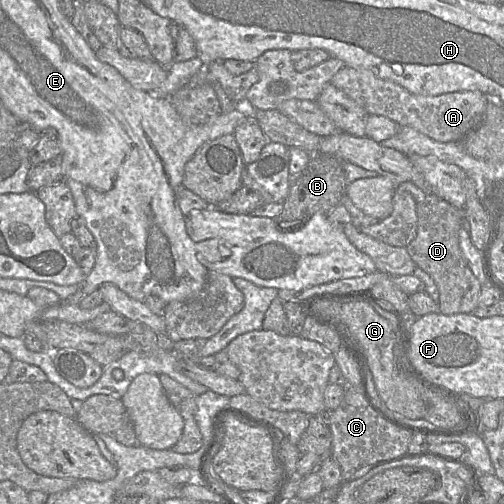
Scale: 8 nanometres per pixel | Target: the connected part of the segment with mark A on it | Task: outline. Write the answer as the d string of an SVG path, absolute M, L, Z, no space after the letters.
M350 66L339 70L332 78L331 84L364 108L369 115L387 117L399 126L411 127L438 142L460 142L479 124L491 99L479 91L450 92L436 96L416 95L391 80L377 77L369 70Z

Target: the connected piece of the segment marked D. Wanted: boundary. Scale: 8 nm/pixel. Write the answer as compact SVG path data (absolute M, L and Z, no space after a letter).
M433 193L416 205L418 227L415 238L406 249L418 267L427 272L439 290L439 311L444 315L470 314L478 307L481 283L469 268L459 247L459 231L463 227L463 212Z

